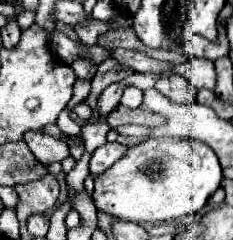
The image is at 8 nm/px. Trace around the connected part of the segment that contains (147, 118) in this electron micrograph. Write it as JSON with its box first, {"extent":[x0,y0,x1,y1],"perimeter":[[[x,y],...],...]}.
{"extent":[106,106,164,128],"perimeter":[[[116,106],[108,118],[106,118],[108,126],[110,128],[116,128],[120,124],[150,124],[150,126],[158,126],[164,122],[164,118],[152,114],[152,112],[144,112],[142,108],[136,108],[136,110],[130,110],[126,106]]]}

